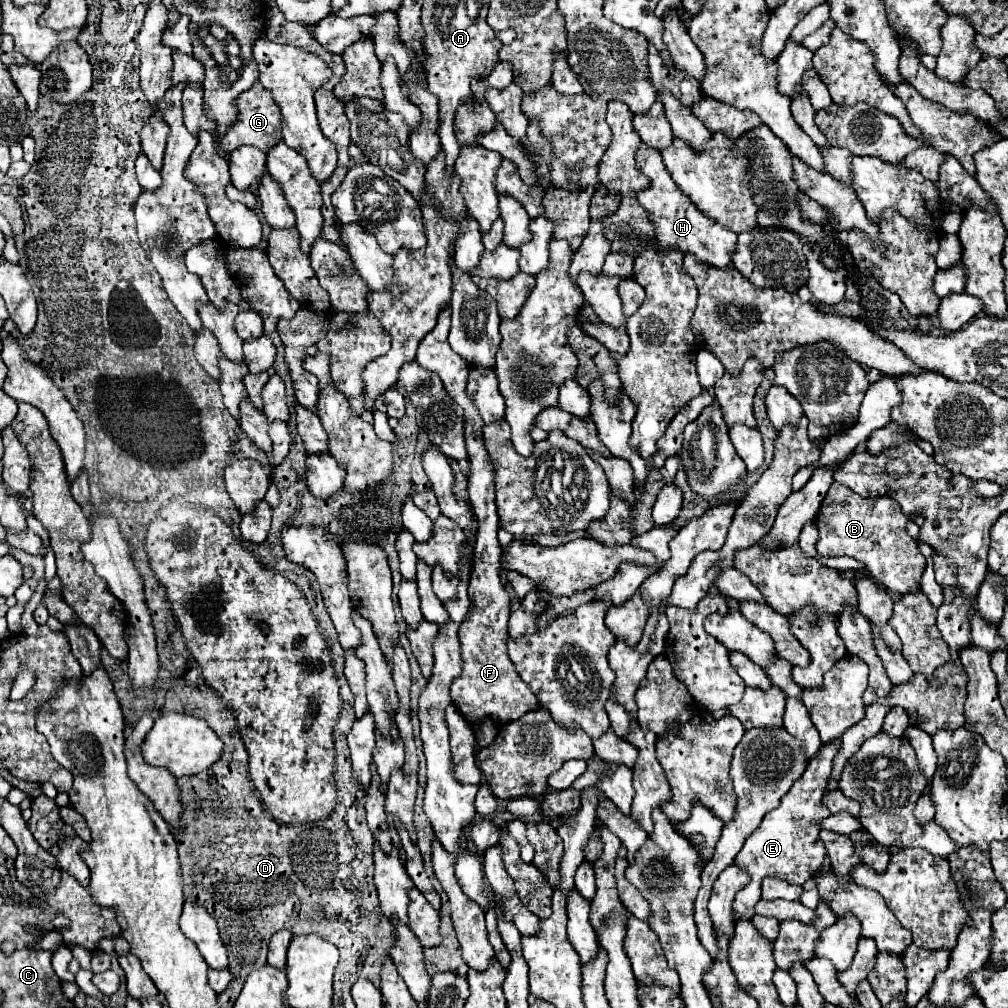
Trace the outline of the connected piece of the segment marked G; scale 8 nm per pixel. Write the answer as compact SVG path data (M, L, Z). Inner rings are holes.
M260 82L254 84L254 88L242 92L238 98L236 98L236 104L238 104L238 120L234 124L234 128L230 128L224 136L222 136L222 150L226 152L232 152L244 144L250 144L250 146L258 146L260 150L268 152L270 148L274 148L280 140L282 140L282 122L280 122L280 108L278 104L274 102L270 90L262 88Z

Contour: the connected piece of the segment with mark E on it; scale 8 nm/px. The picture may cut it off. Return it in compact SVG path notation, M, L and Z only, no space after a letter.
M834 742L834 746L824 746L822 754L818 754L818 758L812 758L808 762L806 772L794 782L792 790L782 798L780 806L774 808L770 814L766 814L762 824L744 842L734 864L750 874L750 882L734 898L734 918L750 920L754 916L754 906L760 900L760 886L764 878L778 878L802 886L822 868L826 850L818 836L820 830L818 826L814 826L814 822L830 816L830 812L822 804L822 796L826 788L826 778L830 776L832 770L832 758L836 752L838 752L838 742Z

